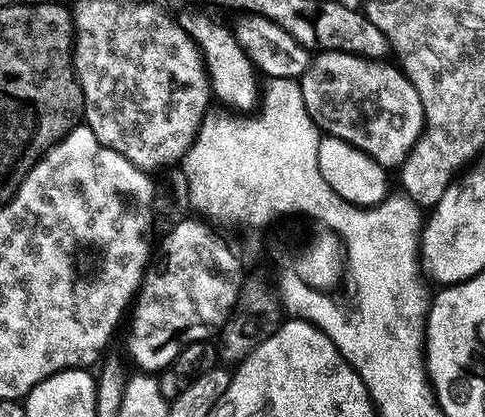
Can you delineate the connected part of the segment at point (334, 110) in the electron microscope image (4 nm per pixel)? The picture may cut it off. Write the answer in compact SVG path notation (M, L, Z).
M324 50L312 57L306 72L297 81L301 96L305 96L305 108L324 135L340 138L361 148L361 152L365 152L385 168L402 167L423 131L423 109L417 96L417 88L413 88L398 65L378 58L362 58L349 52Z

